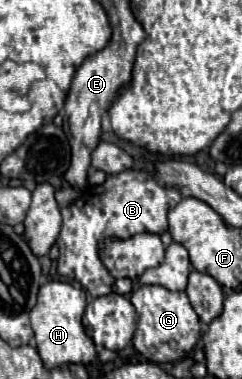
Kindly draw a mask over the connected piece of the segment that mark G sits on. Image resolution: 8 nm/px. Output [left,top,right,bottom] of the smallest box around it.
[131,285,201,363]

